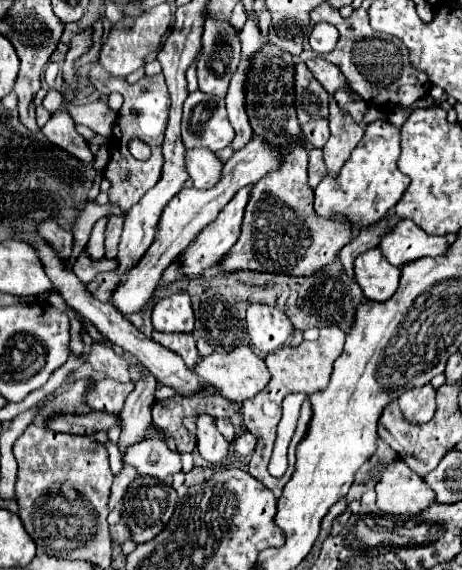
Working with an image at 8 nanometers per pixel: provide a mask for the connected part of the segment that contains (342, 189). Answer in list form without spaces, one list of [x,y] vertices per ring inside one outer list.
[[[374,120],[366,124],[360,144],[352,150],[350,160],[342,166],[338,176],[324,177],[314,189],[314,210],[322,218],[342,214],[358,226],[376,224],[398,204],[398,200],[406,192],[406,186],[410,184],[408,176],[404,176],[398,170],[398,158],[400,158],[400,128],[396,128],[388,120]]]

